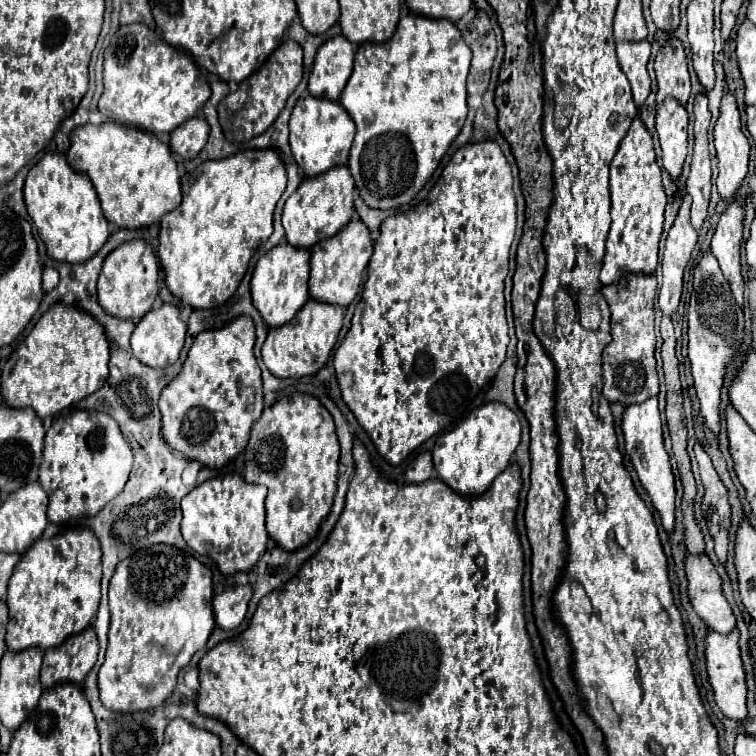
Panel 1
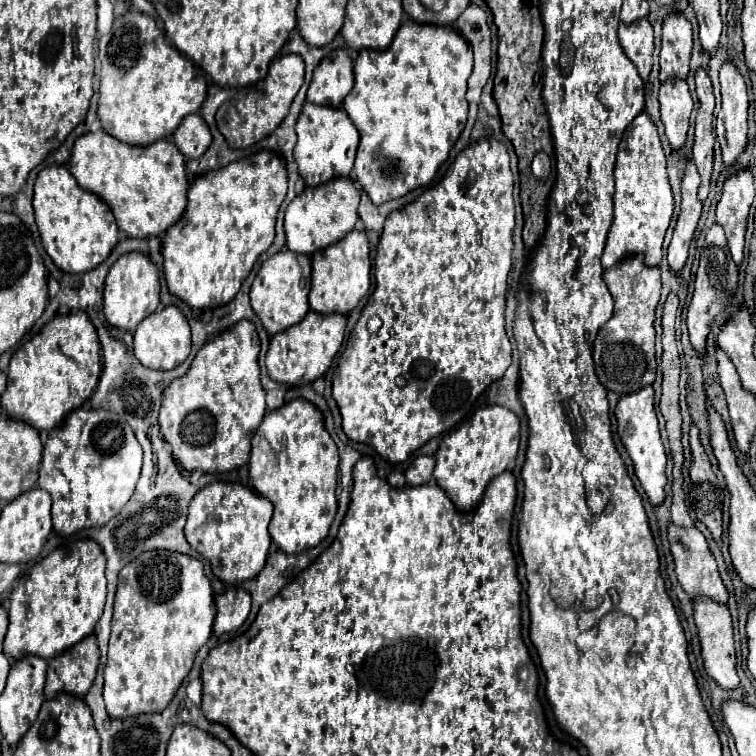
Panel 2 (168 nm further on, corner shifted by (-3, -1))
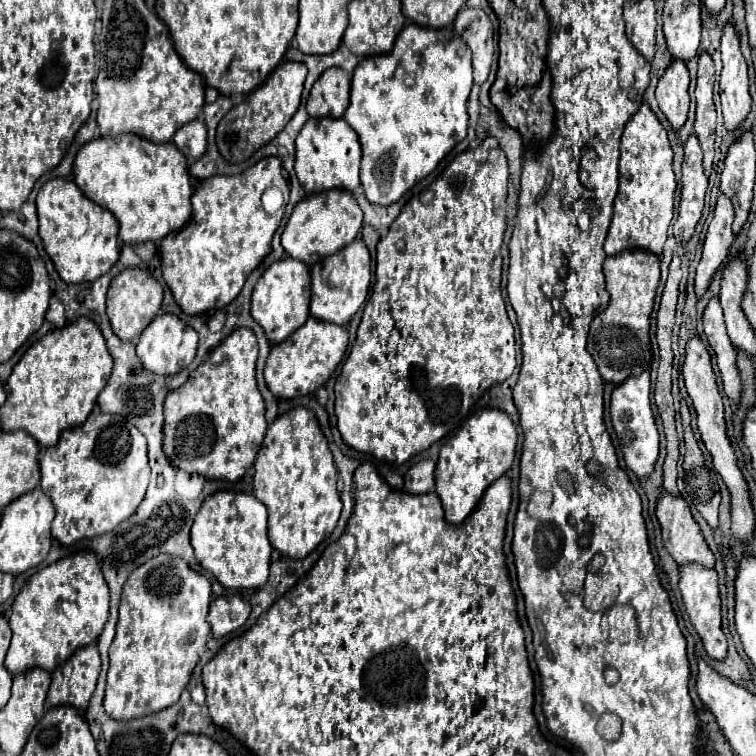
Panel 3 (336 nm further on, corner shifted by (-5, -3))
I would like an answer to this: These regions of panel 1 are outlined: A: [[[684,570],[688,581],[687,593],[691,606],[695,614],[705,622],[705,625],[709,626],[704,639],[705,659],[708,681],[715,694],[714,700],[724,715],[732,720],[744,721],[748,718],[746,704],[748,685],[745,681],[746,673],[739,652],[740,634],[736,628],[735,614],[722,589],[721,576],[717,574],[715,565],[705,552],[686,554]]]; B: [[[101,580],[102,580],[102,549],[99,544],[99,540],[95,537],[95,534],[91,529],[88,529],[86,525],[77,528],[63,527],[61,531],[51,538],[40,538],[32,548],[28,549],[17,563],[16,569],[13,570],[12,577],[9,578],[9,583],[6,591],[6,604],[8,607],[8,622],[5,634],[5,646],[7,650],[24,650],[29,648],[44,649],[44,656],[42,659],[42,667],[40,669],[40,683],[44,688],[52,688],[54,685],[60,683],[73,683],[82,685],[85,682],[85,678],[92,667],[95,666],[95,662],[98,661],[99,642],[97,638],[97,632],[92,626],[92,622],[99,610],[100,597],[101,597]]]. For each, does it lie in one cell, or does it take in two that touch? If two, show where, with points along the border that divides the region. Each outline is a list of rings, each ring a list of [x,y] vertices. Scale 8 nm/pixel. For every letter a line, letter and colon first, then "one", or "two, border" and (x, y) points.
A: two, border (709, 627), (711, 626), (723, 633), (736, 628)
B: two, border (91, 626), (87, 626), (77, 634), (72, 634), (60, 644), (44, 650)

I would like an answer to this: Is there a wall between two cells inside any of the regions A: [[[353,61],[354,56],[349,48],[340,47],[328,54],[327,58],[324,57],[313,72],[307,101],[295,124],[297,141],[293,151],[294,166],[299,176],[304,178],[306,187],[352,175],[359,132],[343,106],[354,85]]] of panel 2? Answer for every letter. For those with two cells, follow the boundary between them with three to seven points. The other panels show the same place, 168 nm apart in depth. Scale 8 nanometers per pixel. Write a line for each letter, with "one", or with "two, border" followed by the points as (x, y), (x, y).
A: two, border (307, 101), (325, 105), (342, 108)

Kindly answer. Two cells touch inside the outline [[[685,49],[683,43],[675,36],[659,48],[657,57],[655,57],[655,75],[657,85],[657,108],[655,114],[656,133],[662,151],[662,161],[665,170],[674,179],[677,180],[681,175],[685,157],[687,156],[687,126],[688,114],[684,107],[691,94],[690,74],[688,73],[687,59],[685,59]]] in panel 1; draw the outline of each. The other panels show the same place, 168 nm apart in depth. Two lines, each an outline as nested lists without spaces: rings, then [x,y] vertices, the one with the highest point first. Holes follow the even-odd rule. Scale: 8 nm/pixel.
[[[675,36],[659,48],[655,57],[655,75],[657,85],[657,104],[665,97],[676,97],[681,104],[686,104],[691,94],[690,74],[685,59],[683,43]]]
[[[672,96],[665,97],[665,100],[656,107],[656,133],[663,155],[662,167],[677,180],[688,154],[688,114],[684,104]]]

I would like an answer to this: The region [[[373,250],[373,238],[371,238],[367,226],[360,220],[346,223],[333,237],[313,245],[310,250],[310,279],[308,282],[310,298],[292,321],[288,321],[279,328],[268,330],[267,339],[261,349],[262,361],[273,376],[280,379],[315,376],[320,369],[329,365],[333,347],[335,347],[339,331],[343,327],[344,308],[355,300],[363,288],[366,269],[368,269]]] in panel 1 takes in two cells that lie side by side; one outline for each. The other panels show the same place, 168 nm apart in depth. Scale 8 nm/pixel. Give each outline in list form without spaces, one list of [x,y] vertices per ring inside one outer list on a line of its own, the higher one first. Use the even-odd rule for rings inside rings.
[[[350,221],[333,237],[313,245],[310,250],[310,279],[308,291],[310,298],[321,303],[330,303],[346,308],[363,288],[366,269],[374,250],[373,238],[362,221]]]
[[[309,298],[292,321],[281,327],[270,328],[261,349],[262,361],[270,373],[280,379],[315,376],[329,365],[339,331],[343,327],[344,308],[321,303]]]

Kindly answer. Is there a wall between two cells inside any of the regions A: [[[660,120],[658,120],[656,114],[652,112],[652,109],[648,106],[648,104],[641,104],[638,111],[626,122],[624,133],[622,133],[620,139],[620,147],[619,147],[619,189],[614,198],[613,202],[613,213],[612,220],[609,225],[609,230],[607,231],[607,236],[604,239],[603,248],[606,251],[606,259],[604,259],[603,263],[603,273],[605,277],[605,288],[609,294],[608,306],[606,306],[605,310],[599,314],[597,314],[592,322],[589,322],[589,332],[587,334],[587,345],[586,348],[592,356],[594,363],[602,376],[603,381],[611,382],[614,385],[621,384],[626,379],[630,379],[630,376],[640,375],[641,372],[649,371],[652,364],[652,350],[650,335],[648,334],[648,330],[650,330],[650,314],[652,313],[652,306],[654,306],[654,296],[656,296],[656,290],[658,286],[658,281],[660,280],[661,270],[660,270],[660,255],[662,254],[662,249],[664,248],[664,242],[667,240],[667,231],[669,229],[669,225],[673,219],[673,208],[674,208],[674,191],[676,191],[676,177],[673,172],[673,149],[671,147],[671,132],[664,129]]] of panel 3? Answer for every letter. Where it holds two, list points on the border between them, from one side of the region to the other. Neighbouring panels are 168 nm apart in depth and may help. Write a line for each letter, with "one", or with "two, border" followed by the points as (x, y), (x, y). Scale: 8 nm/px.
A: two, border (606, 255), (638, 247), (652, 251), (659, 257)

